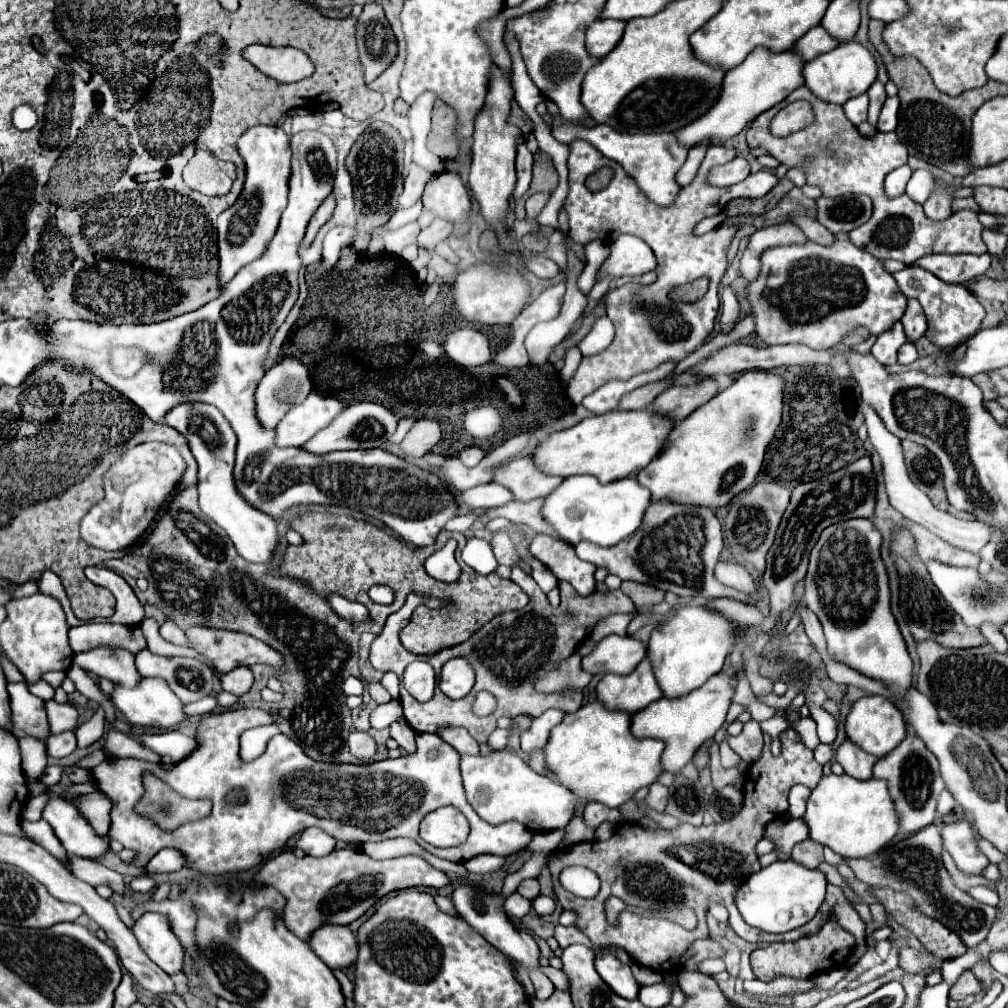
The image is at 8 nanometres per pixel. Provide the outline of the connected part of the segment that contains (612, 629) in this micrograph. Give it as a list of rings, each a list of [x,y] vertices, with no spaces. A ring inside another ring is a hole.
[[[607,615],[601,619],[601,623],[597,623],[597,627],[593,627],[593,631],[589,633],[589,639],[599,641],[599,639],[607,637],[609,633],[627,635],[627,625],[631,619],[633,619],[633,615]]]

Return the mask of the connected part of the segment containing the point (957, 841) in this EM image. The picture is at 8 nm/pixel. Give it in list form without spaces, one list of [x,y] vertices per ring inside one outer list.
[[[957,821],[943,827],[943,845],[951,853],[959,871],[967,875],[983,875],[989,859],[979,851],[969,821]]]

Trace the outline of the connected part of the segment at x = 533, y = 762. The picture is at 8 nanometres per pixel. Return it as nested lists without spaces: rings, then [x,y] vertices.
[[[537,749],[529,755],[529,765],[537,771],[537,773],[545,773],[545,755],[543,755],[543,749]]]

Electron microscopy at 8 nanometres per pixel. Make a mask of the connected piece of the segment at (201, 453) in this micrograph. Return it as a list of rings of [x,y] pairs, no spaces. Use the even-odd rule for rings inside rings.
[[[179,403],[167,411],[163,423],[177,429],[187,441],[189,449],[199,465],[199,507],[205,515],[209,515],[235,543],[237,553],[251,563],[271,563],[275,549],[279,545],[277,525],[269,515],[251,507],[243,497],[237,493],[233,483],[233,465],[235,465],[235,445],[237,437],[229,427],[229,421],[217,411],[213,405],[205,403]]]

